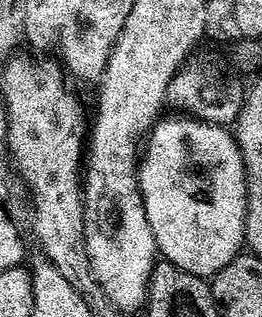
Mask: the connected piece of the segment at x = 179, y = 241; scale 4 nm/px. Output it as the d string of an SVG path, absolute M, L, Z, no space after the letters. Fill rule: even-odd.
M170 114L165 118L159 119L154 127L150 129L144 140L144 147L140 152L138 161L138 188L142 191L142 205L148 214L148 226L152 226L154 241L158 247L159 253L171 264L180 266L192 274L203 278L212 278L228 262L232 262L234 257L243 251L244 241L246 239L246 175L244 174L244 162L238 149L238 144L234 140L233 131L229 127L221 124L209 124L199 120L189 114Z

